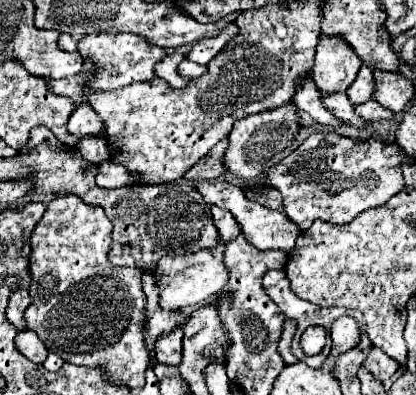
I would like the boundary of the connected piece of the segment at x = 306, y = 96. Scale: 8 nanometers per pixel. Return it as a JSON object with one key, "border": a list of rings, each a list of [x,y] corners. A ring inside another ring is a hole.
{"border":[[[306,80],[304,84],[300,84],[296,88],[296,94],[294,94],[294,100],[292,100],[300,110],[308,112],[312,116],[314,122],[318,122],[320,126],[324,128],[342,128],[342,126],[348,126],[344,120],[336,120],[334,114],[330,114],[322,102],[320,102],[320,96],[314,88],[310,88],[310,80]]]}

